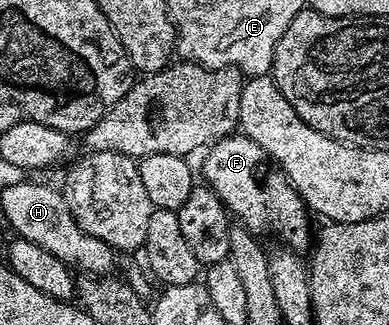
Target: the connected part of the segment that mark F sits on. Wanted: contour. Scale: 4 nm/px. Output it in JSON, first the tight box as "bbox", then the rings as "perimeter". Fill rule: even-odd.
{"bbox":[201,133,311,253],"perimeter":[[[234,133],[226,139],[217,140],[204,155],[205,160],[201,163],[201,171],[205,174],[204,182],[220,197],[226,211],[235,217],[236,222],[255,236],[274,235],[277,241],[297,253],[303,252],[305,246],[305,250],[310,246],[311,215],[305,202],[298,197],[288,179],[278,178],[277,187],[269,187],[268,181],[261,179],[263,152],[259,145],[255,145],[255,141],[248,139],[244,133]]]}

